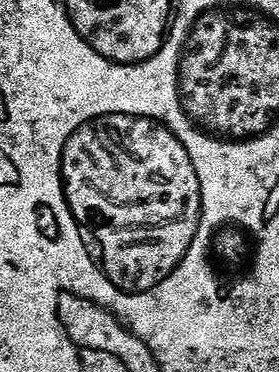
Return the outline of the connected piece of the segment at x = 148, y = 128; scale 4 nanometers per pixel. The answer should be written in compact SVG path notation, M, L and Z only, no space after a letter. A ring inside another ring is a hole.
M104 114L103 116L91 116L91 120L87 120L87 124L80 126L78 130L71 136L67 136L67 140L63 140L63 148L60 149L60 155L58 157L58 171L59 171L59 185L61 185L62 201L64 203L65 210L69 215L69 220L74 221L73 230L76 230L76 239L80 241L80 246L87 256L91 257L91 264L94 265L97 270L97 274L101 275L101 278L105 278L106 282L109 282L111 286L116 288L119 286L125 286L125 288L146 288L152 286L157 282L161 275L168 273L172 269L173 262L176 261L177 257L181 257L184 253L185 246L191 246L191 242L195 238L196 230L199 228L200 216L201 216L201 185L199 180L195 176L195 164L191 164L191 156L187 156L187 148L183 148L183 144L179 144L179 140L171 131L162 126L161 123L151 120L150 118L144 118L143 116L131 116L130 114Z

